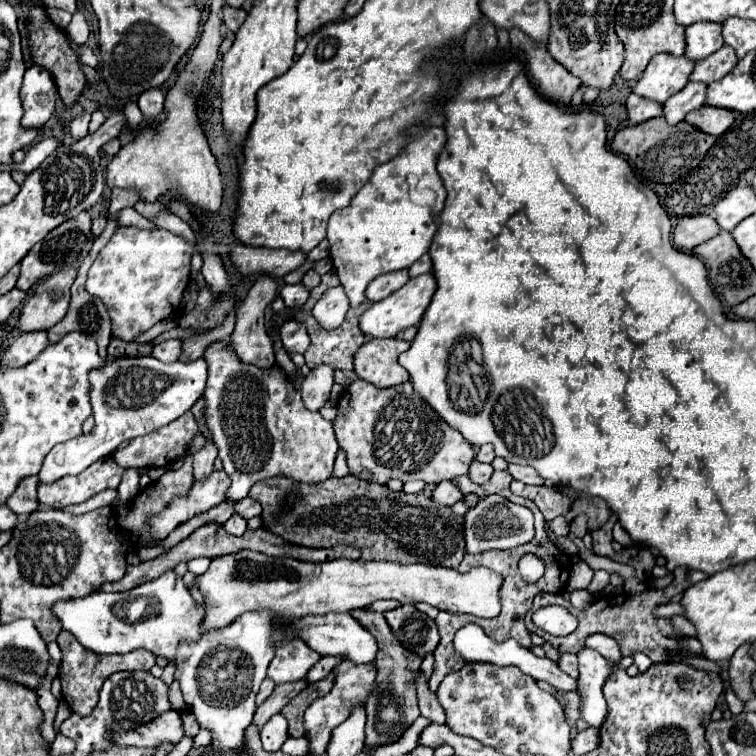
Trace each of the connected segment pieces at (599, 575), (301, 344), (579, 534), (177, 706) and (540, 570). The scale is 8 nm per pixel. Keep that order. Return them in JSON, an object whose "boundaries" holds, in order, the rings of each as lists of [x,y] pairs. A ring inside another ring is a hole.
{"boundaries":[[[[597,570],[595,576],[593,576],[593,580],[591,580],[591,584],[587,586],[587,592],[589,592],[589,594],[601,592],[607,584],[609,584],[609,574],[607,574],[605,570]]],[[[289,320],[283,324],[283,346],[289,354],[303,354],[309,346],[309,336],[303,324]]],[[[579,515],[573,522],[570,523],[570,532],[577,538],[582,539],[587,531],[587,517],[585,515]]],[[[174,680],[169,686],[169,700],[171,702],[172,710],[177,710],[180,712],[186,706],[180,690],[179,682],[177,680]]],[[[525,554],[519,560],[519,574],[527,580],[527,582],[535,582],[541,580],[545,574],[545,562],[539,560],[537,554]]]]}

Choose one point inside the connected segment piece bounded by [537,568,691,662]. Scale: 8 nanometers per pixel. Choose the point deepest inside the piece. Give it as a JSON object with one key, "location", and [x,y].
{"location":[628,619]}

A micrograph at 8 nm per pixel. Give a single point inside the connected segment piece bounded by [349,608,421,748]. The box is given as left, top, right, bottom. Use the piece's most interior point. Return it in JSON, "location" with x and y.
{"location":[393,709]}

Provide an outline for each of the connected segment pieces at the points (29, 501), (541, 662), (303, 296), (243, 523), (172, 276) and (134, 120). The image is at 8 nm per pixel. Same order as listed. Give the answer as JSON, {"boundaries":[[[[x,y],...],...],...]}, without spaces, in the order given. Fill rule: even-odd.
{"boundaries":[[[[35,476],[23,478],[21,484],[17,486],[17,490],[9,496],[7,506],[15,514],[31,514],[33,510],[37,510],[37,506],[39,506],[39,502],[37,502],[37,478]]],[[[467,624],[463,626],[457,634],[455,634],[455,652],[463,658],[463,660],[473,660],[473,662],[493,662],[493,664],[499,664],[499,666],[517,666],[521,668],[525,674],[533,676],[535,680],[545,680],[549,682],[551,686],[559,688],[559,690],[575,690],[575,682],[571,676],[567,676],[563,670],[557,668],[557,664],[549,658],[539,658],[535,656],[529,648],[523,648],[517,640],[503,640],[503,642],[497,642],[493,638],[489,638],[481,626],[477,624]]],[[[285,284],[279,294],[285,300],[287,308],[301,308],[309,298],[309,290],[305,290],[301,284],[293,284],[293,286]]],[[[233,514],[223,526],[225,526],[225,530],[227,530],[229,534],[233,534],[233,536],[241,536],[241,534],[247,530],[247,518]]],[[[121,226],[113,234],[113,238],[101,248],[97,260],[93,262],[85,284],[87,292],[99,296],[107,304],[113,322],[113,336],[119,336],[123,340],[135,340],[157,322],[177,314],[181,296],[189,284],[191,254],[193,254],[191,244],[187,244],[181,236],[169,230],[139,230],[133,226]]],[[[129,100],[123,110],[125,110],[127,118],[129,118],[129,126],[131,126],[131,128],[135,128],[135,126],[139,126],[139,124],[143,122],[143,114],[141,114],[139,106],[137,106],[133,100]]]]}

